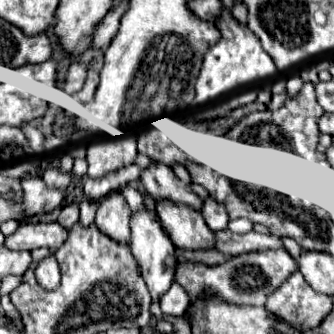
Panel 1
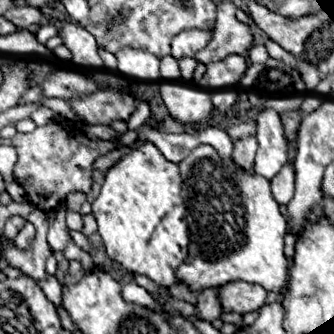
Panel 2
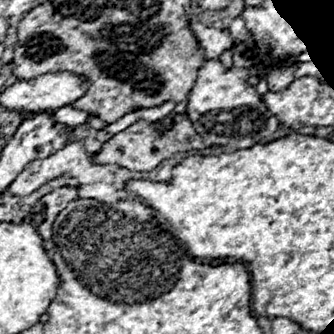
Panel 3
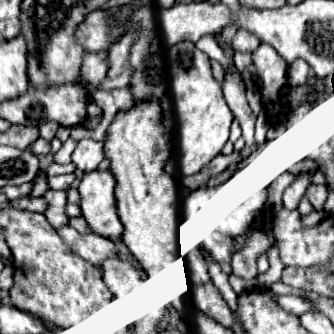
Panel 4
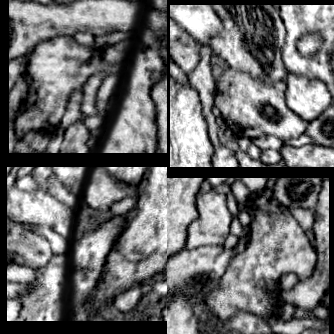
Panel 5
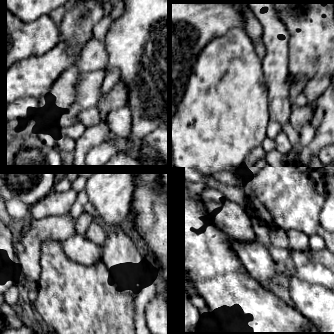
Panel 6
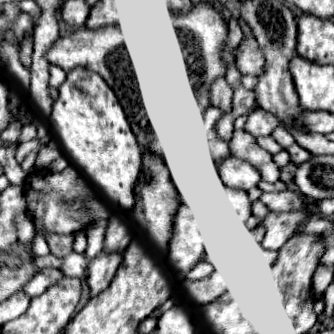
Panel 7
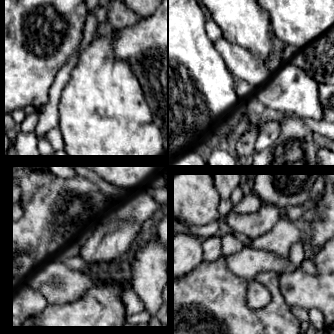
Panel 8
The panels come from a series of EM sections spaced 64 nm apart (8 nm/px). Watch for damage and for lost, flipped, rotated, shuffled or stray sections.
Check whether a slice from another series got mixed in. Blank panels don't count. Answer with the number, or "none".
3

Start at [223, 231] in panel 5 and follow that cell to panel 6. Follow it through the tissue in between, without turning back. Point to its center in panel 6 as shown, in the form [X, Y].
[109, 187]

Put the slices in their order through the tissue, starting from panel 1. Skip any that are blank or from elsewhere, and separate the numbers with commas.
1, 8, 2, 6, 7, 4, 5

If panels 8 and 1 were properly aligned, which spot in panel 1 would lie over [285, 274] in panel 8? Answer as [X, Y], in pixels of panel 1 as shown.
[19, 249]

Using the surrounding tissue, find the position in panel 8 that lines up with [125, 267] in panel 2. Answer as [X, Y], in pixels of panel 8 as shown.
[65, 92]

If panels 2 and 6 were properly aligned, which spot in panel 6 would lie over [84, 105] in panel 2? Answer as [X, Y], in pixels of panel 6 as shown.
[233, 222]

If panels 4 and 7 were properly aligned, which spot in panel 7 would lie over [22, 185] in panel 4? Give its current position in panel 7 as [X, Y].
[314, 200]

